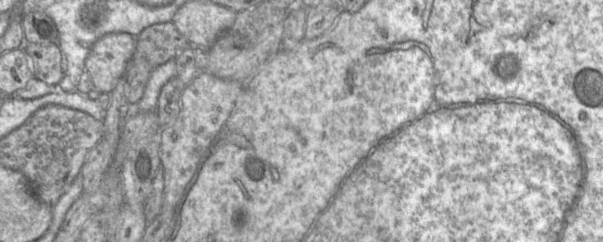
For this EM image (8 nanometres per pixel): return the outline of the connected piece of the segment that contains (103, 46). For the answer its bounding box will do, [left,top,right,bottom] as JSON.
[85,33,136,94]

